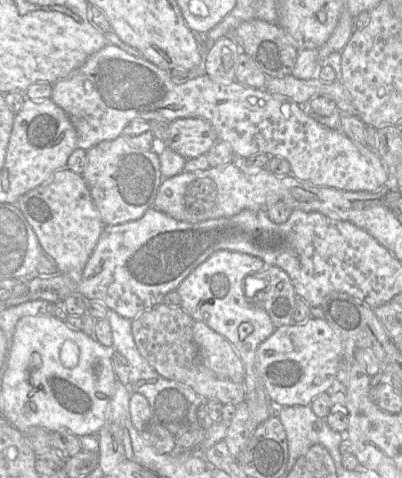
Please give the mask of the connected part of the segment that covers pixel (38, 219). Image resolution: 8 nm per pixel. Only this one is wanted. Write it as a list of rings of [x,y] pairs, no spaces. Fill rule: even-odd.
[[[67,168],[59,169],[46,183],[22,195],[16,205],[34,230],[44,253],[55,262],[59,274],[82,273],[105,227],[82,175]]]

